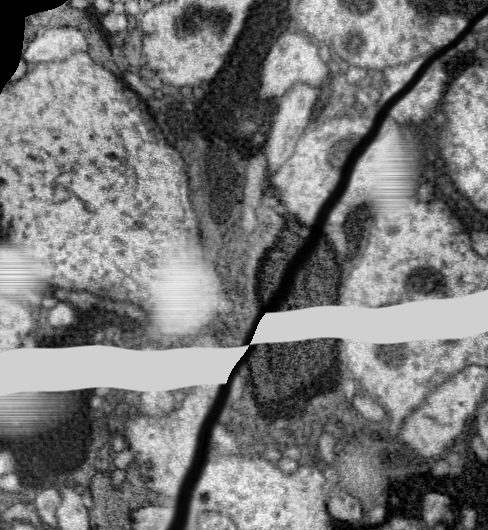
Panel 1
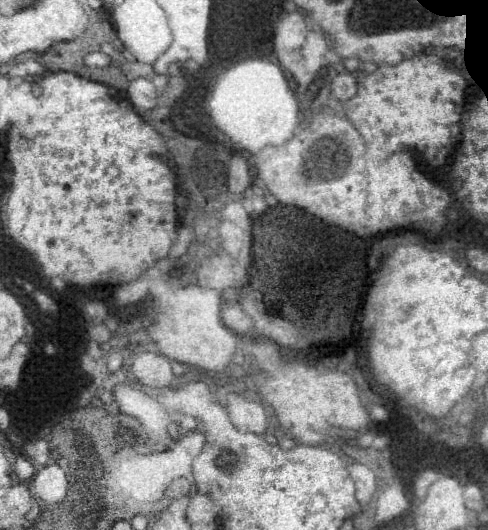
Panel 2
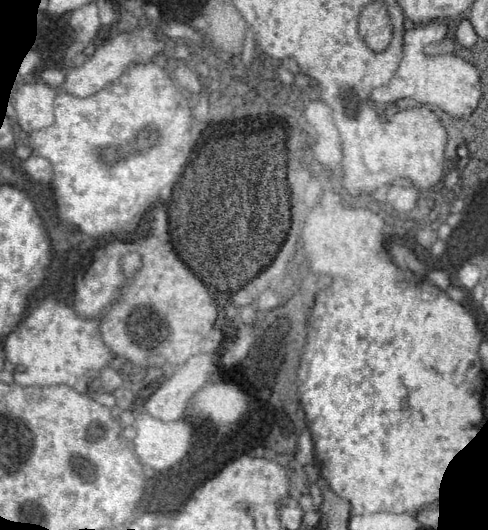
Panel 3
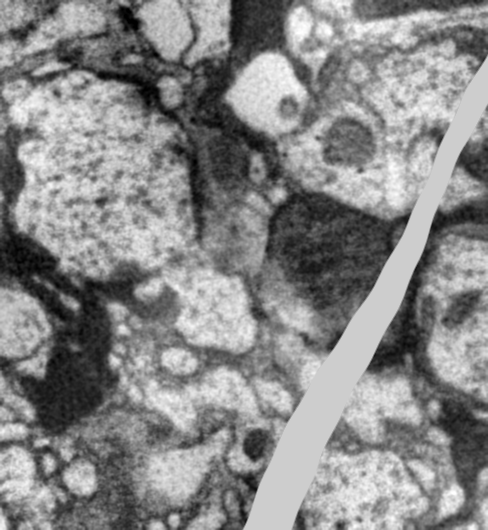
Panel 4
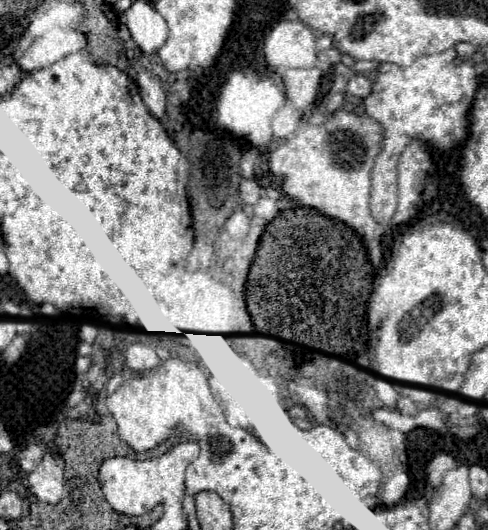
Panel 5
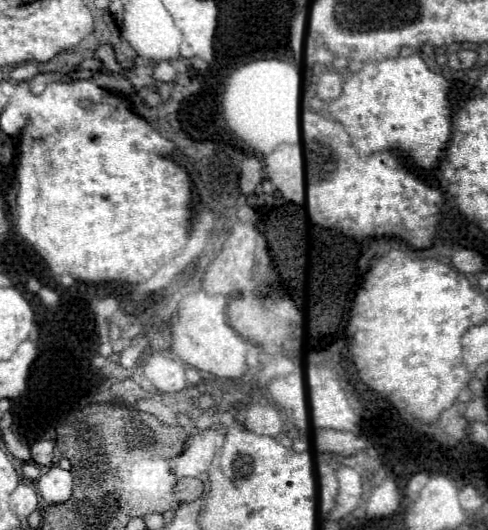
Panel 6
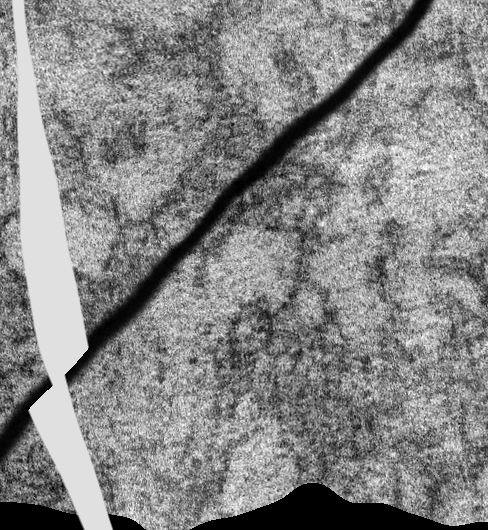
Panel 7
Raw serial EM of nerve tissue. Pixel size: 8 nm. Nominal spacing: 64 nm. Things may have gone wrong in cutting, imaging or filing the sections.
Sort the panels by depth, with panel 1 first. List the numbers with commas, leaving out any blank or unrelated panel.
1, 3, 5, 7, 4, 2, 6

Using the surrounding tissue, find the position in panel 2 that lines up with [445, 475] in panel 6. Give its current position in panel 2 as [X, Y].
[451, 475]

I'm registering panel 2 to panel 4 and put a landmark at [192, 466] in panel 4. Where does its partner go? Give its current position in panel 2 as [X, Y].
[159, 473]

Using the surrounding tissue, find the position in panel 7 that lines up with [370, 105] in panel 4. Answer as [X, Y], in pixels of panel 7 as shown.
[89, 128]

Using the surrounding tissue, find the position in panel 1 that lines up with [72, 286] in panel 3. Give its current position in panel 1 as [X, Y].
[404, 144]

